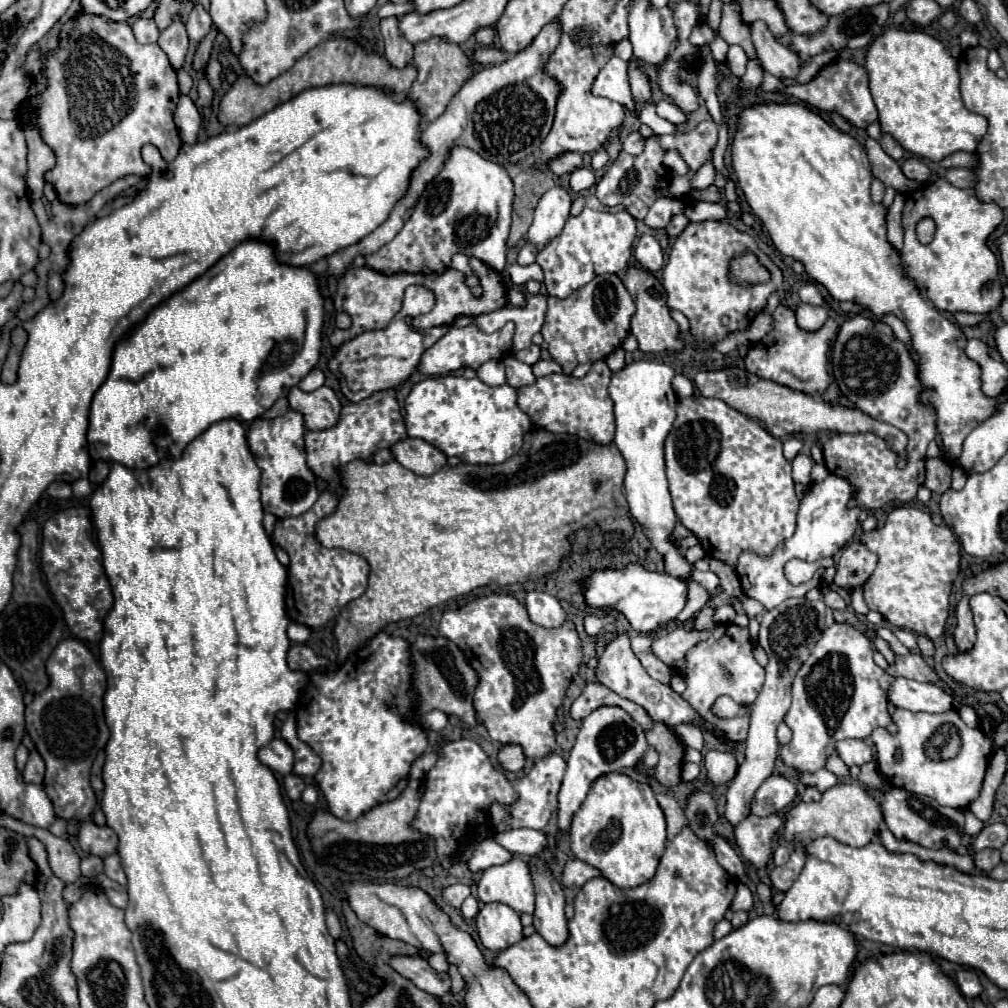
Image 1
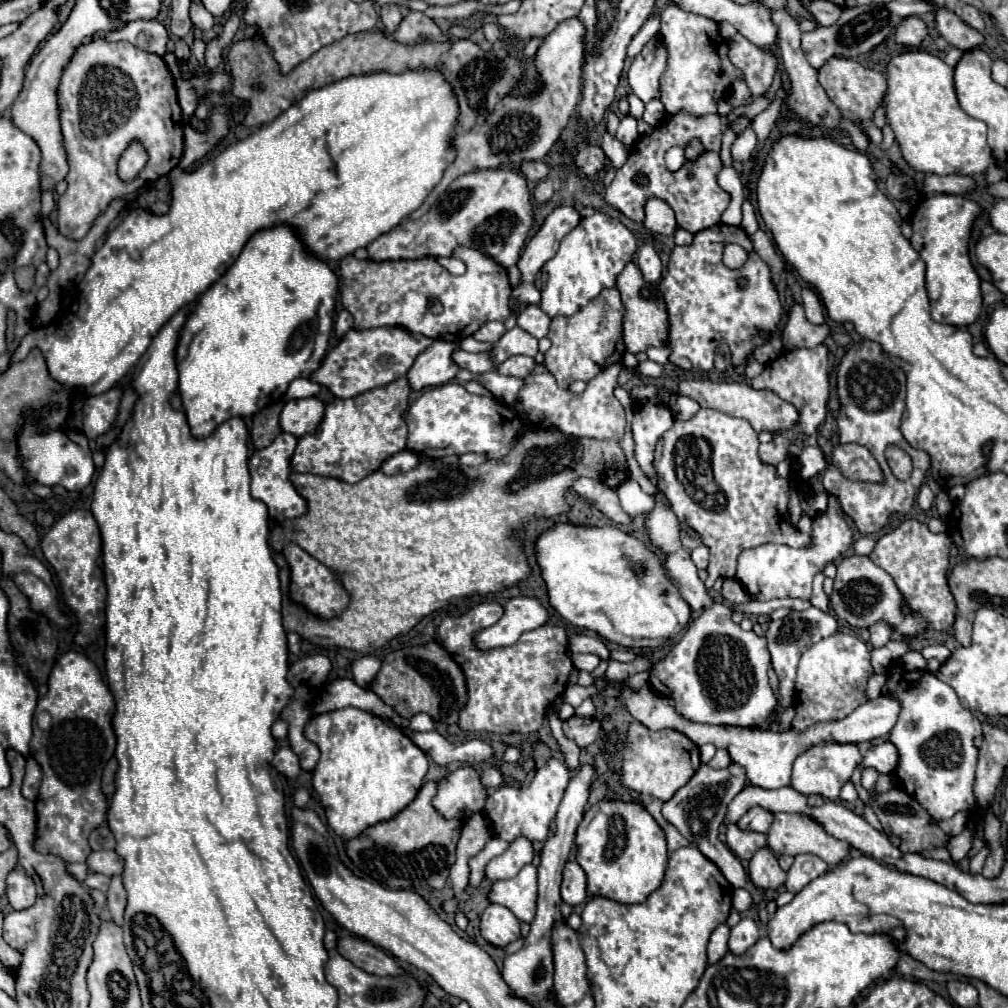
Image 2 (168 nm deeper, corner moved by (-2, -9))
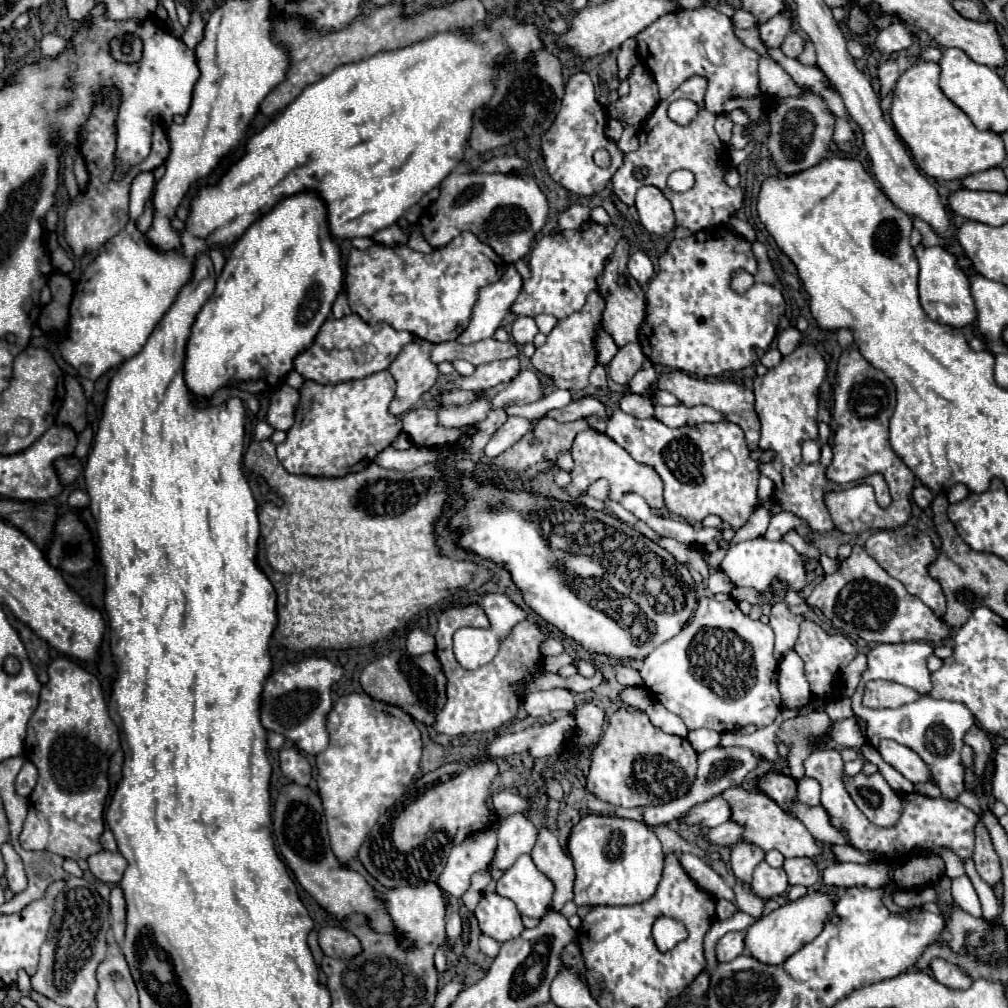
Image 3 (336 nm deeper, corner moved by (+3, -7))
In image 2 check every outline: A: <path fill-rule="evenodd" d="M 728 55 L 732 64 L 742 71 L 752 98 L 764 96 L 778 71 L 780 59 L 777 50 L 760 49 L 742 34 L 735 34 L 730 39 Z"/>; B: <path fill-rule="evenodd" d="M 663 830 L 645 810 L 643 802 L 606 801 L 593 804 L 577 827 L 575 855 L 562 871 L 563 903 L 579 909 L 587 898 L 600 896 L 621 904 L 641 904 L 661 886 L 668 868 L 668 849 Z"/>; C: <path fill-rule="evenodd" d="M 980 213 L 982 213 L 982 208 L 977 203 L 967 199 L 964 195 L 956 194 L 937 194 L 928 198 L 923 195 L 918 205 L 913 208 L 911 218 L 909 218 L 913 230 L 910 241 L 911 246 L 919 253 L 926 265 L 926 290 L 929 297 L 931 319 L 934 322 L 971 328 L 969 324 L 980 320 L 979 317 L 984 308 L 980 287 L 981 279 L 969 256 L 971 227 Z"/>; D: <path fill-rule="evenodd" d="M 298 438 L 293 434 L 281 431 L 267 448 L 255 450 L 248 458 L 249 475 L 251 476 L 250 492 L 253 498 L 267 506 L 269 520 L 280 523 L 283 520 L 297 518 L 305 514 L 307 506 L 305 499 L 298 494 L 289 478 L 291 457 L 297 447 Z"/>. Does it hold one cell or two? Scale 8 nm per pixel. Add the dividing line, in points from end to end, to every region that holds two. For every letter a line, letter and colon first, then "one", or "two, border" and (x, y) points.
A: one
B: two, border (574, 857), (574, 860), (585, 874), (586, 892), (589, 895)
C: one
D: one

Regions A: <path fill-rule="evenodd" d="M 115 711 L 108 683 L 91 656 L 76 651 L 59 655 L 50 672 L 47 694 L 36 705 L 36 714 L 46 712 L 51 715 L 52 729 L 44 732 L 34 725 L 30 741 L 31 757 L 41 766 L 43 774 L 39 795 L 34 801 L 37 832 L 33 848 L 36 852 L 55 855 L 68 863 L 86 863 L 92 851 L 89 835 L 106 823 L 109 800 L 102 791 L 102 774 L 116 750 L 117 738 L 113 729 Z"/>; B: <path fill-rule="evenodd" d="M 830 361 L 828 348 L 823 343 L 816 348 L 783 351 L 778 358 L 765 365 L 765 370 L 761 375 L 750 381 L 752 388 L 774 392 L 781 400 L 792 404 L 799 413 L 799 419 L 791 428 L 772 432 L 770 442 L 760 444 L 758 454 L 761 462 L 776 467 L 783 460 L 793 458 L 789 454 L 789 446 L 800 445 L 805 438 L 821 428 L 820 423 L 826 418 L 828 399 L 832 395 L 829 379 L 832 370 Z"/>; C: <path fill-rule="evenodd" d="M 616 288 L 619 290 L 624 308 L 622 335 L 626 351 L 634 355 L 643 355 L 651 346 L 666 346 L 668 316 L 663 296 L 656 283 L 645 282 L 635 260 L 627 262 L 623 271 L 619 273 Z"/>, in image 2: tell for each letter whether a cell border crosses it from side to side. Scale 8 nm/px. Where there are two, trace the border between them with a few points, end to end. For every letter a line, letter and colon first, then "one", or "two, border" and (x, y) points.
A: one
B: one
C: one

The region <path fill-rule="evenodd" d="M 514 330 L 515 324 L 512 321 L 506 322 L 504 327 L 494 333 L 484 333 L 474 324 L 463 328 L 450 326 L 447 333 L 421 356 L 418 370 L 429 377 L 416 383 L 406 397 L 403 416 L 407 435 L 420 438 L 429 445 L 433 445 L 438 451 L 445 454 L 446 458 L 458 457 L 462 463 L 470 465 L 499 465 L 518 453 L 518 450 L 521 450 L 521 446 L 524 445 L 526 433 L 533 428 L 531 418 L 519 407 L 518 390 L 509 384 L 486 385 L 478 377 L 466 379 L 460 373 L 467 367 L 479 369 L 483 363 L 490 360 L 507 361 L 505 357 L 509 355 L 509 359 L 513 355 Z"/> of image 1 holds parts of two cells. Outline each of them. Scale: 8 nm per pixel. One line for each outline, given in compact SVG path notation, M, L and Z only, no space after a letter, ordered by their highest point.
M512 321L506 322L504 327L494 333L484 333L477 325L471 324L463 328L450 326L449 330L435 345L429 347L421 356L419 368L428 376L442 376L452 373L459 373L462 369L471 367L479 369L483 363L490 360L507 361L505 357L511 357L512 337L514 336L515 324Z
M460 372L429 376L419 381L411 388L404 405L403 416L409 437L420 438L445 454L446 458L458 457L464 464L499 465L508 461L521 450L526 433L533 428L531 418L519 407L515 387L509 384L486 385L478 377L466 379Z

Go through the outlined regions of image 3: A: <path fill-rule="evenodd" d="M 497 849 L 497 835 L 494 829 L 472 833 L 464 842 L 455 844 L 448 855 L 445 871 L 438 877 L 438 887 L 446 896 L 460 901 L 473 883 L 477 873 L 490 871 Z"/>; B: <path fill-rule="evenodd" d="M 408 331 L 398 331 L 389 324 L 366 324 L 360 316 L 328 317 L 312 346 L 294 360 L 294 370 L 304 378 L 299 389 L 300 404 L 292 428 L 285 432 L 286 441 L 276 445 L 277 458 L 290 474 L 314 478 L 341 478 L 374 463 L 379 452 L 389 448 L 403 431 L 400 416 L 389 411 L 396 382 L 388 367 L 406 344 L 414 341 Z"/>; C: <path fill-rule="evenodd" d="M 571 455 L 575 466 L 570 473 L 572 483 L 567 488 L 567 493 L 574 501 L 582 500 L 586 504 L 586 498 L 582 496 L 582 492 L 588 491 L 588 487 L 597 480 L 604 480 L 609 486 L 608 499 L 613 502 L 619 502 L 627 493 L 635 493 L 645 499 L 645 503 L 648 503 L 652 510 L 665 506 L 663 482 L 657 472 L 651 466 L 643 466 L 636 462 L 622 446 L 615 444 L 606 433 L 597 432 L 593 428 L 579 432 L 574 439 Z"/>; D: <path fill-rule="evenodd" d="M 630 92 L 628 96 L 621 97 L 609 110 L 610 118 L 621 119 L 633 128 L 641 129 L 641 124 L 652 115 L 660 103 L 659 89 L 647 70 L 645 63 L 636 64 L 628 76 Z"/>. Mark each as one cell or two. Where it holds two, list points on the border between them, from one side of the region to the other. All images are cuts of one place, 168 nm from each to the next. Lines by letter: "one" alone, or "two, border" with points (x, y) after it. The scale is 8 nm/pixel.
A: one
B: two, border (387, 369), (335, 385), (304, 380)
C: one
D: one

